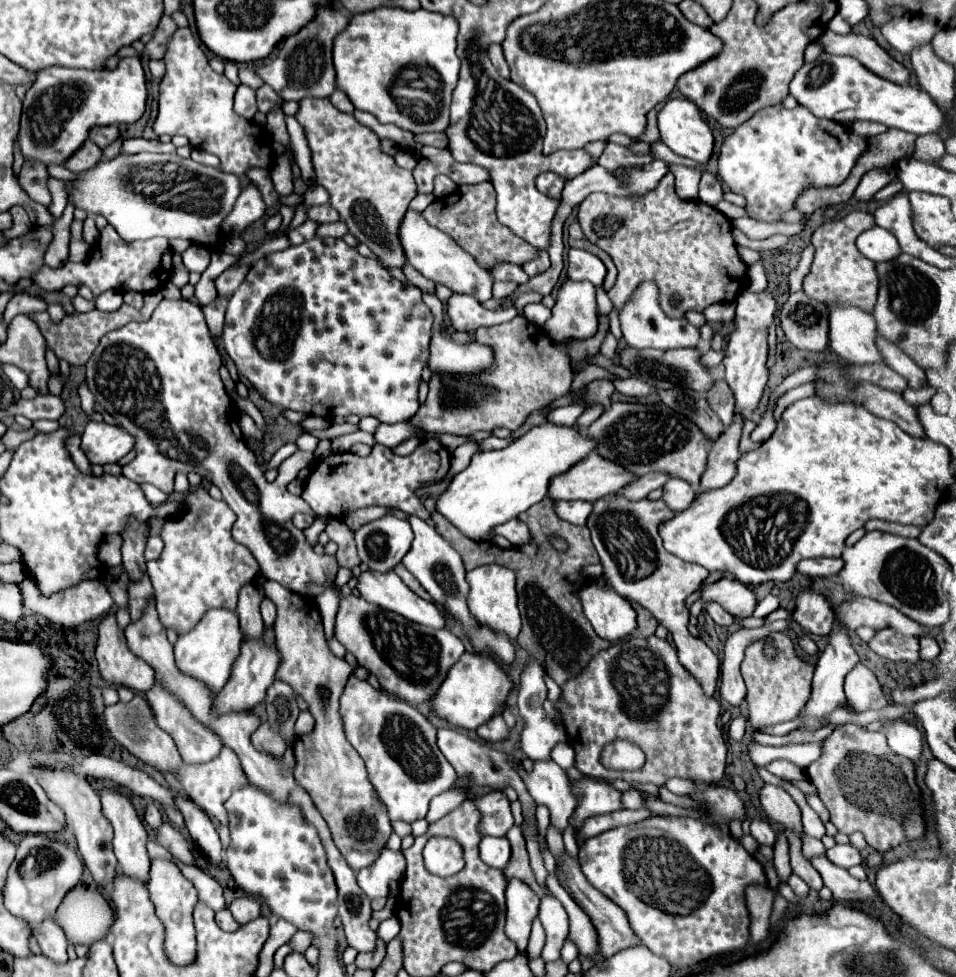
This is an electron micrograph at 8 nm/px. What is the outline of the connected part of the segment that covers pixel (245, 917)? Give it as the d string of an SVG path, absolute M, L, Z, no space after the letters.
M240 896L240 898L232 900L228 910L232 912L232 916L240 924L246 924L246 922L250 922L250 920L260 916L260 902L254 896Z

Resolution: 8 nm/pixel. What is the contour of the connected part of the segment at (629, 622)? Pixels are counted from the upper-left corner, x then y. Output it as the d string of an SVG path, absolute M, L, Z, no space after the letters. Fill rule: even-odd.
M602 580L584 588L580 600L584 614L592 622L596 634L604 640L618 642L636 630L634 608Z

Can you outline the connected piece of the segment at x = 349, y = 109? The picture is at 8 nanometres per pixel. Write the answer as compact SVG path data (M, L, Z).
M334 90L334 92L332 92L330 102L332 102L340 112L346 112L346 114L352 114L352 112L354 112L352 102L350 102L350 100L348 100L348 96L346 96L344 92L340 92L340 90Z

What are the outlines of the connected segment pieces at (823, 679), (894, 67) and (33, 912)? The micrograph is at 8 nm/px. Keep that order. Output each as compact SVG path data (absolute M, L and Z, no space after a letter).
M834 622L828 646L826 646L826 650L822 652L822 656L816 662L816 672L814 672L812 692L810 692L808 704L804 704L804 708L800 710L800 716L796 718L796 720L800 720L798 730L802 730L802 732L816 732L816 730L826 726L826 718L836 708L840 708L846 702L846 696L844 696L844 690L842 690L842 682L844 682L844 676L856 666L856 662L858 662L858 656L854 652L854 648L850 646L850 638L848 638L846 630L838 622Z
M826 30L820 38L824 44L824 50L830 54L846 54L856 58L862 66L872 70L874 74L896 82L896 84L908 84L910 82L910 70L904 68L900 62L896 62L884 48L880 48L872 38L858 36L858 34L834 34Z
M28 834L18 844L16 858L8 868L8 880L2 890L4 906L14 916L20 916L30 924L40 924L40 920L46 920L56 912L64 894L80 882L82 868L84 864L80 856L66 844L50 840L42 834Z

